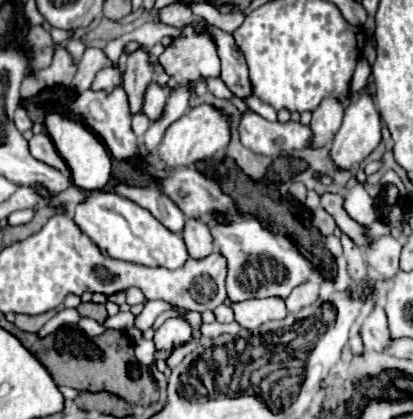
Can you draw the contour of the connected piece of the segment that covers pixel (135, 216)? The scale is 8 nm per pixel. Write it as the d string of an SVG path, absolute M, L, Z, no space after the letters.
M88 192L88 200L78 204L74 210L76 224L112 258L142 264L142 266L162 266L162 268L182 268L188 260L188 250L180 234L164 228L146 208L134 204L132 200L114 192Z

